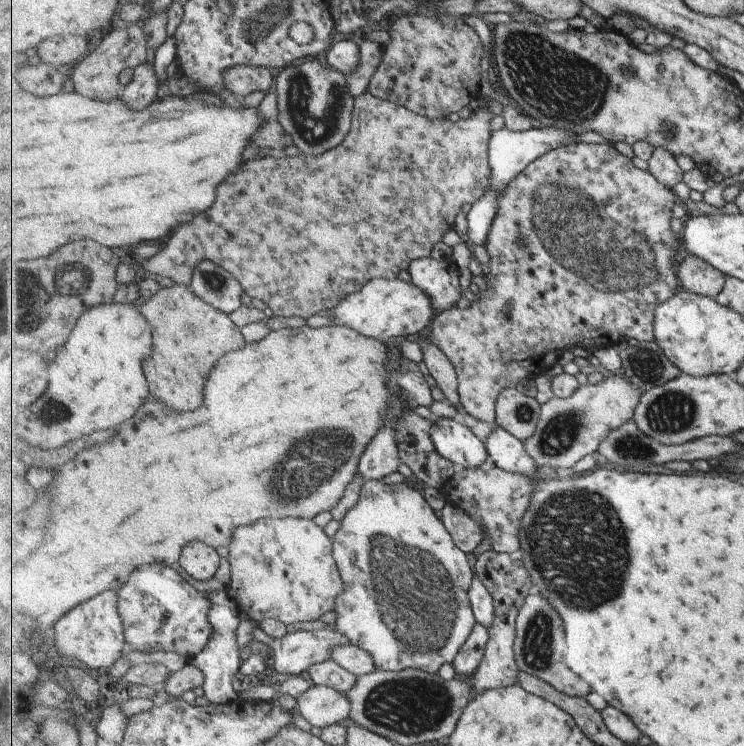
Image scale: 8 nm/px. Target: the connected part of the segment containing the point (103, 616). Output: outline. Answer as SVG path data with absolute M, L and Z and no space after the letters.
M113 589L69 610L63 618L60 618L55 629L56 636L53 640L55 652L73 660L78 659L93 669L107 670L125 654L127 644L124 620L120 614L120 596Z

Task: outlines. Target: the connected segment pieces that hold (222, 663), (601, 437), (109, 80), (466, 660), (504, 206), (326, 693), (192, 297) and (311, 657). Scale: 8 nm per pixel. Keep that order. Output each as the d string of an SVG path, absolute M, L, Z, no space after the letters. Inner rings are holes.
M225 590L205 592L213 606L209 610L208 619L213 626L213 636L209 640L208 646L197 656L191 658L191 663L200 668L205 674L205 684L202 686L204 696L209 703L229 704L237 701L238 692L234 687L235 677L240 673L242 667L241 658L239 658L239 644L237 640L237 628L244 617L244 614L236 599L232 599Z
M606 374L600 384L581 385L569 398L553 397L542 404L540 424L536 433L524 441L525 450L541 468L573 468L587 454L598 452L609 433L634 420L642 392L627 378Z
M128 25L125 28L117 28L111 31L105 39L95 48L91 54L88 54L70 73L74 90L87 98L97 98L103 102L111 102L121 96L123 85L120 81L120 74L127 67L136 69L140 64L147 62L149 50L147 50L149 40L143 32L142 27Z
M476 622L469 640L465 642L463 648L457 653L456 660L451 663L455 674L471 678L471 674L479 668L486 653L486 646L489 642L490 634L483 624Z
M577 143L576 145L561 146L547 152L535 162L527 166L509 186L500 200L500 211L497 218L493 220L489 240L485 249L490 255L490 271L484 277L487 284L485 290L477 293L477 299L470 304L468 309L459 309L457 306L446 311L436 313L431 324L430 339L437 344L445 356L451 359L453 366L460 379L461 403L465 411L476 420L487 422L494 426L496 424L497 401L504 389L517 386L523 378L533 378L545 374L552 368L557 360L561 358L564 350L569 346L579 346L593 353L600 347L609 347L615 343L625 342L626 339L634 338L637 342L656 341L655 310L668 301L674 294L679 280L675 274L673 258L675 258L675 244L681 236L671 230L673 220L673 192L663 183L659 182L651 172L640 170L633 164L631 158L623 156L613 143L591 144Z
M315 684L305 694L297 697L295 707L309 724L320 729L350 718L353 710L345 692Z
M175 283L171 288L164 288L155 296L147 299L147 302L140 306L141 314L145 314L147 322L153 326L153 354L145 360L145 374L149 374L149 388L151 394L163 400L167 406L179 410L179 412L191 412L197 410L203 404L203 388L205 382L215 366L215 362L227 354L229 350L245 348L247 342L241 334L240 326L233 322L233 319L225 311L220 311L216 306L199 298L190 285ZM171 374L177 374L179 388L173 388L171 392Z
M256 626L255 632L253 632L253 644L270 647L274 654L275 670L289 676L297 674L306 675L307 671L314 664L331 659L331 650L333 648L337 648L337 646L349 646L352 643L345 634L341 634L333 626L316 631L295 631L283 638L271 638L259 626Z

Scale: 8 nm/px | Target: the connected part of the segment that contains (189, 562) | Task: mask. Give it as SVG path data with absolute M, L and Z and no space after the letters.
M191 542L181 552L179 564L193 579L211 580L220 574L221 556L215 549L205 542Z

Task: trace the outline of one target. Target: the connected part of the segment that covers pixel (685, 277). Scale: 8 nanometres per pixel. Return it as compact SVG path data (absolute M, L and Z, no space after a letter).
M689 254L681 263L682 288L700 296L716 298L725 288L728 276L717 270L712 263Z

